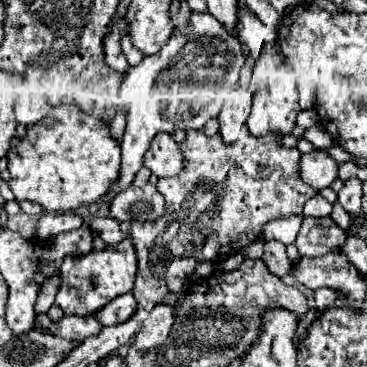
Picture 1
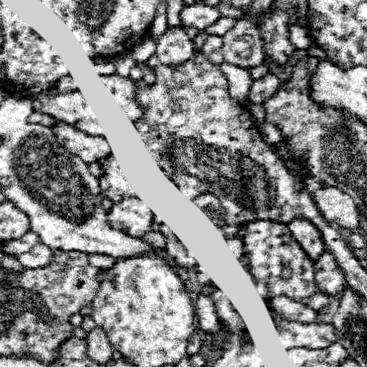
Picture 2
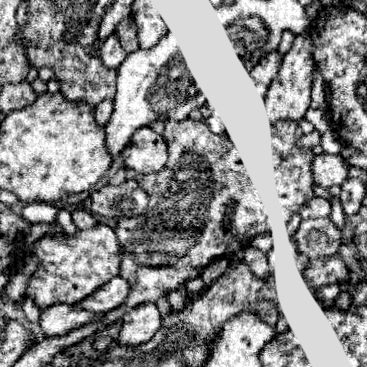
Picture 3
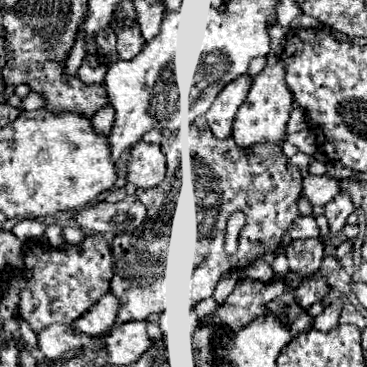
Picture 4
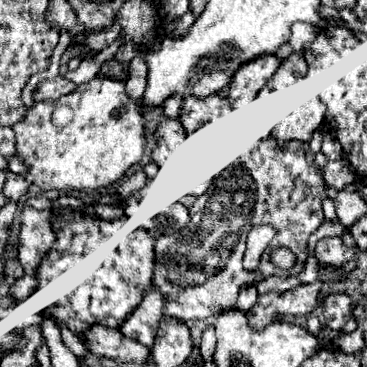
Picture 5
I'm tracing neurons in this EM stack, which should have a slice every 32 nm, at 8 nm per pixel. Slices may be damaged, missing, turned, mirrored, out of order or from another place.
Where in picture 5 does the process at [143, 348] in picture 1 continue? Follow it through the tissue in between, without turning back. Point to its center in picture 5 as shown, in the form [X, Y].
[173, 345]

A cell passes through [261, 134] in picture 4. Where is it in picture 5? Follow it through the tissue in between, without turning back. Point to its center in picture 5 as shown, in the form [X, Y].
[303, 113]

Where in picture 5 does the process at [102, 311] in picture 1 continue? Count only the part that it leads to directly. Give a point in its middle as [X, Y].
[142, 328]

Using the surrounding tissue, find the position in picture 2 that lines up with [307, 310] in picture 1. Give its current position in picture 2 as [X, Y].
[315, 56]

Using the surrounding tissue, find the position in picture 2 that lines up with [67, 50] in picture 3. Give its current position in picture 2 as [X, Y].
[48, 302]

